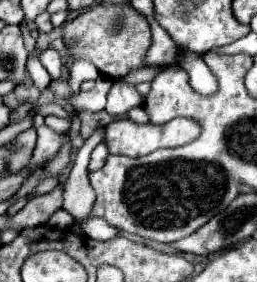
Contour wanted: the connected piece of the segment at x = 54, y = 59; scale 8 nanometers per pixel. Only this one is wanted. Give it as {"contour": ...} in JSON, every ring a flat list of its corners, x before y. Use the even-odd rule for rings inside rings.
{"contour":[[46,49,40,53,40,61,42,65,48,69,52,79,58,79,62,75,62,57,56,49]]}

